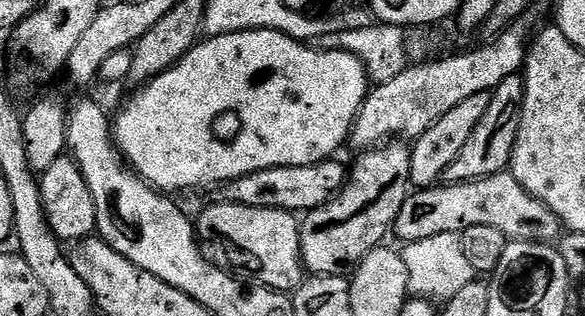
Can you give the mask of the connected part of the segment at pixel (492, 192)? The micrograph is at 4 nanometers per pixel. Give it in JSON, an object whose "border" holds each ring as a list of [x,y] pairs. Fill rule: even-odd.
{"border":[[[510,172],[478,178],[472,182],[447,182],[408,193],[393,227],[394,237],[406,244],[429,240],[429,236],[462,234],[477,224],[497,228],[512,242],[545,242],[555,244],[561,238],[561,223],[541,200],[529,196]]]}

